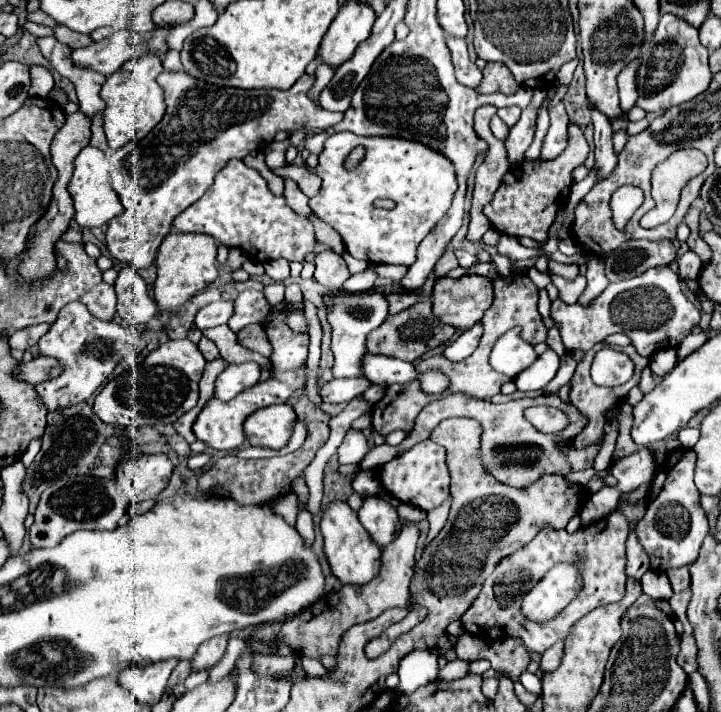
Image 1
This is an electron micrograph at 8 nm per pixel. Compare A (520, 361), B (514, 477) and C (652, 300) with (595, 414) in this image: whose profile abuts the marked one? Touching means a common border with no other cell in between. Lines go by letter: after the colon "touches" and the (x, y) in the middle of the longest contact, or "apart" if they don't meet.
A: apart
B: touches (588, 446)
C: touches (594, 346)

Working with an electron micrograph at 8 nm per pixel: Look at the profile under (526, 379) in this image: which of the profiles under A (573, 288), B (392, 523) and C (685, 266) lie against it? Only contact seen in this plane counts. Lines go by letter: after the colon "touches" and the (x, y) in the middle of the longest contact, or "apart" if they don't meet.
A: apart
B: apart
C: apart

